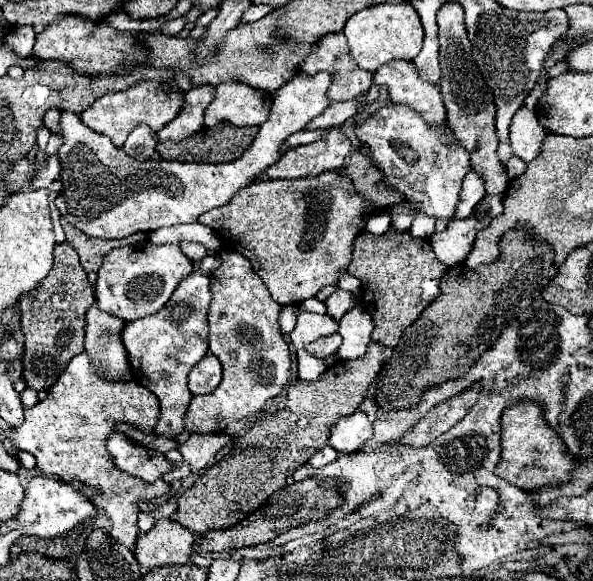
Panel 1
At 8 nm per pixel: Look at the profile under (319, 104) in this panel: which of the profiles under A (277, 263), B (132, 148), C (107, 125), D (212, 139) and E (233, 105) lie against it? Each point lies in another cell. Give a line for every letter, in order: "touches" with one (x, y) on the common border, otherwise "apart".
A: touches (227, 201)
B: touches (133, 157)
C: touches (99, 133)
D: touches (210, 162)
E: touches (269, 112)

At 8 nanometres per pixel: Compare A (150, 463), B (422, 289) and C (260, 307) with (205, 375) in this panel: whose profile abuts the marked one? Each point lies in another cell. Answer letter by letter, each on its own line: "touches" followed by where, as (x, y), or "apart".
A: apart
B: apart
C: touches (221, 375)

